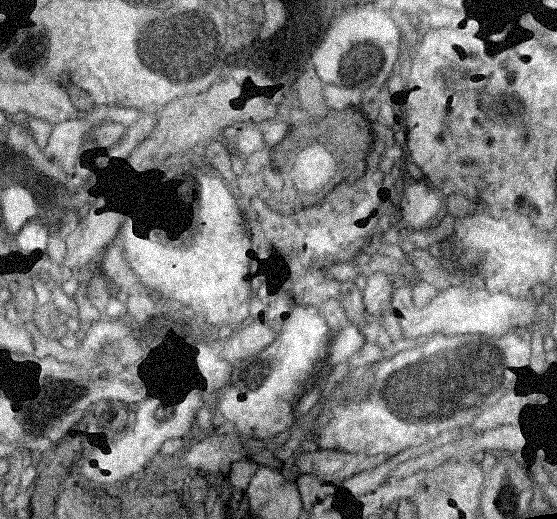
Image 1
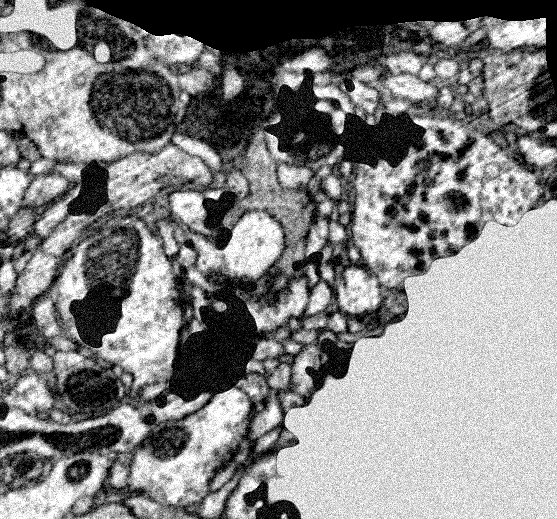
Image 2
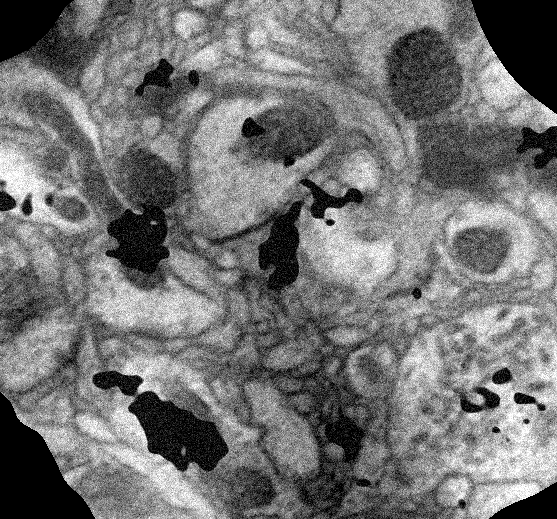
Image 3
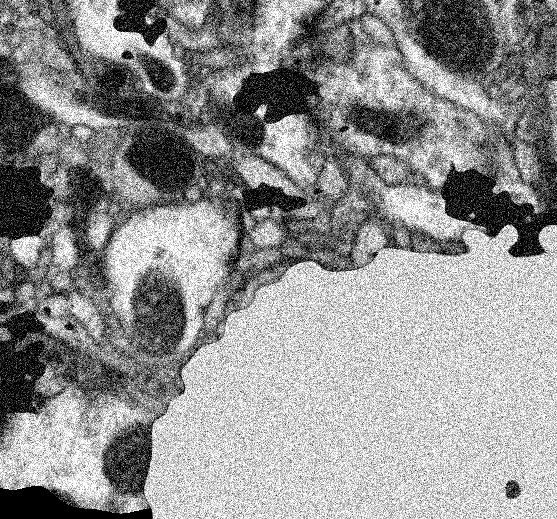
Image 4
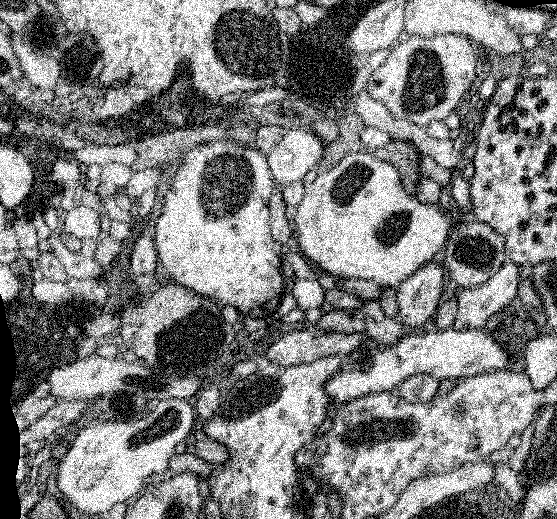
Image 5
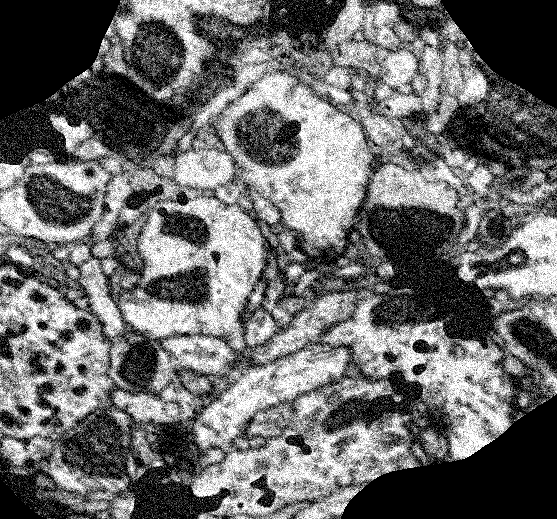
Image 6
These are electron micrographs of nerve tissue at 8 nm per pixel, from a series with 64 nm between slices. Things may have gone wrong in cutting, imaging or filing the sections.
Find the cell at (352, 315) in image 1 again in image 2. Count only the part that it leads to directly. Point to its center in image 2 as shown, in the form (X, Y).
(281, 379)

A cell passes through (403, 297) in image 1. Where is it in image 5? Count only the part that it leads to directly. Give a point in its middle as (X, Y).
(447, 315)

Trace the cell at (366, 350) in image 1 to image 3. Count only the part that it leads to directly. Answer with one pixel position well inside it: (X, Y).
(227, 391)

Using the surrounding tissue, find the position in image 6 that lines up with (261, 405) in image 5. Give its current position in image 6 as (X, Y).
(400, 323)

